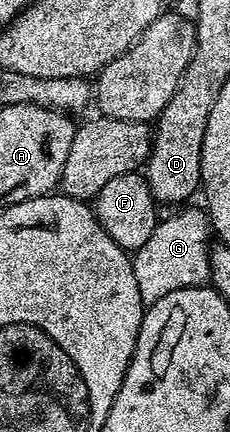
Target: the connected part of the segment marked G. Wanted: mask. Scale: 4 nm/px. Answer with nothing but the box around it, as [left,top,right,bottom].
[132,209,211,304]

